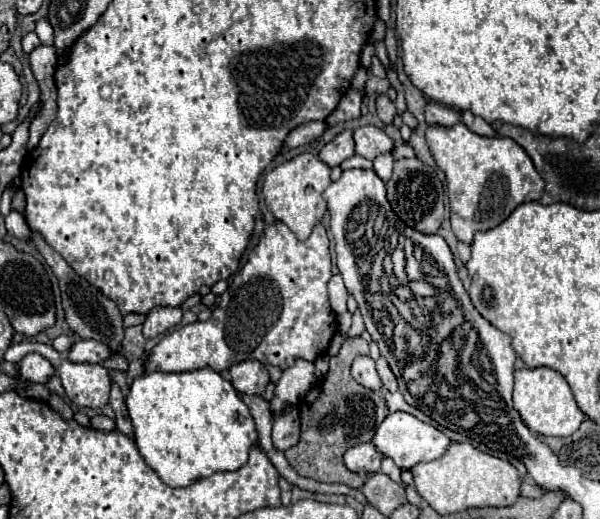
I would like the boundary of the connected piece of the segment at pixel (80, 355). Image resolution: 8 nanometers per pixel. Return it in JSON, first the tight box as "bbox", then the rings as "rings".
{"bbox":[70,340,112,364],"rings":[[[76,340],[74,346],[70,348],[70,360],[72,362],[92,362],[92,364],[102,364],[112,356],[112,348],[106,346],[104,342],[98,340]]]}

